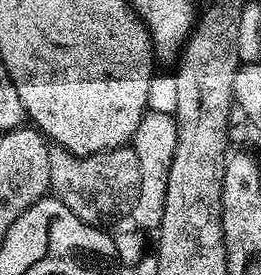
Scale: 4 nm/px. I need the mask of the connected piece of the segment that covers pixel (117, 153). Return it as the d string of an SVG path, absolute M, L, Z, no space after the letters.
M52 145L49 151L51 192L78 219L97 227L127 217L138 201L142 187L141 168L132 147L111 149L94 157L75 157L60 145Z

